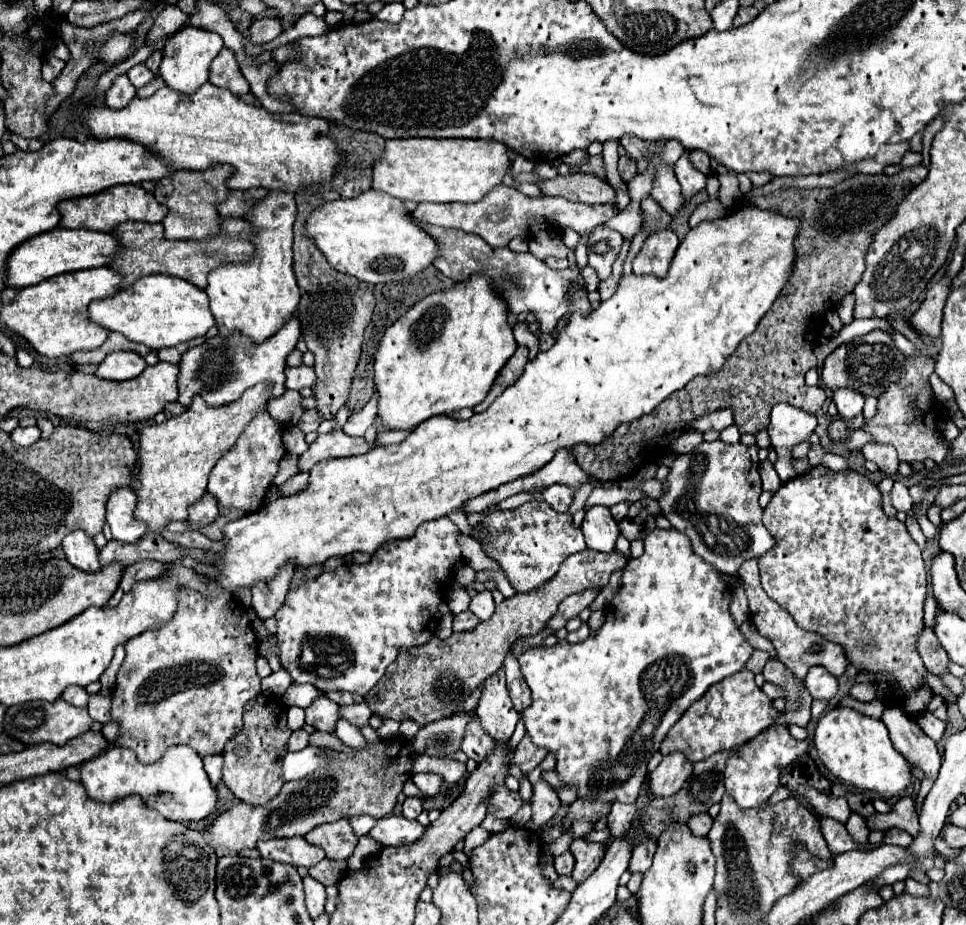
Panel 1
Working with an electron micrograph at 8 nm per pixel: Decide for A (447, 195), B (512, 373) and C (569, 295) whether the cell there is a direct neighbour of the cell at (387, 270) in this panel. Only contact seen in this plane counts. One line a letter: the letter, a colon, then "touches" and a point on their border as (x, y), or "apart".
A: touches (386, 193)
B: apart
C: touches (431, 237)

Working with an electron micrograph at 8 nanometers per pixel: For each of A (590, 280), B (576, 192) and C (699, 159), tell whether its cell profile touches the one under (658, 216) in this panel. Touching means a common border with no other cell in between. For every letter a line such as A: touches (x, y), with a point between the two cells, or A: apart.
A: apart
B: apart
C: apart

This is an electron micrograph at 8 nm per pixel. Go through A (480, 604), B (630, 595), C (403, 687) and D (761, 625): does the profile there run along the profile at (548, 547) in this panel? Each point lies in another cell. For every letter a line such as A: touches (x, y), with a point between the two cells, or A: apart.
A: apart
B: apart
C: touches (554, 575)
D: apart

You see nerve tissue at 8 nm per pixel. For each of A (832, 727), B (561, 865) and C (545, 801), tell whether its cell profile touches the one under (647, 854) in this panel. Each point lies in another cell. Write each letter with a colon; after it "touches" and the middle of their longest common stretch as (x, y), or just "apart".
A: apart
B: apart
C: apart

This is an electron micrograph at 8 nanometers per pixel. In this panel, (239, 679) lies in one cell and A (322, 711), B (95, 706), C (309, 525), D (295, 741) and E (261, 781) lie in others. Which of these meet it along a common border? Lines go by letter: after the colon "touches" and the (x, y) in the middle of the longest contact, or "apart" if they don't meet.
A: apart
B: touches (111, 707)
C: touches (221, 586)
D: apart
E: touches (242, 722)

